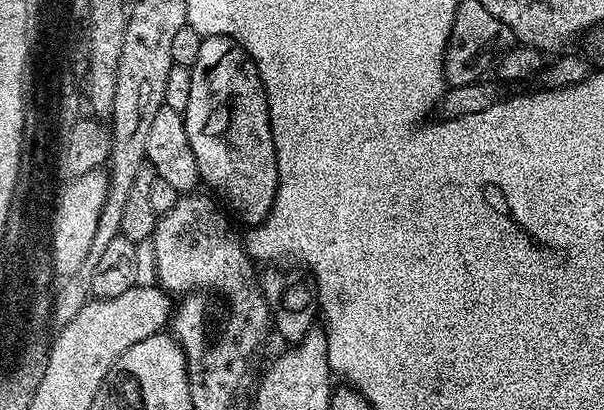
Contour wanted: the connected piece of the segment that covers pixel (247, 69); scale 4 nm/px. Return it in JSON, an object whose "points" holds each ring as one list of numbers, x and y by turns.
{"points":[[206,36,199,46,199,58,191,69,191,98,183,113,185,129,191,150,195,154,197,174,218,192,216,195,229,203,228,211,241,216,245,226,260,226,275,202,279,186,279,170,275,142,269,125,269,107,265,87,259,78,255,62,229,36]]}

